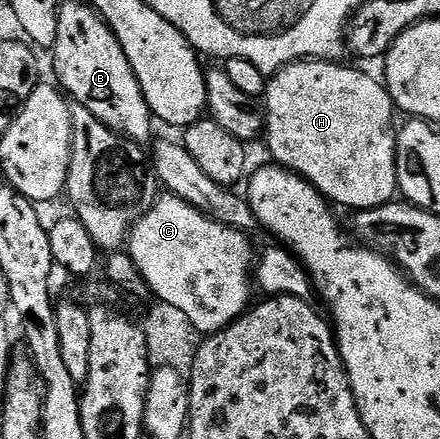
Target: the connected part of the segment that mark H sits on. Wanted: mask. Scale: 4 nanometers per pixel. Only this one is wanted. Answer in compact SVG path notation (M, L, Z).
M309 59L289 63L287 67L280 68L267 80L262 96L262 110L266 116L266 139L268 135L268 151L273 155L279 166L287 167L296 172L303 179L313 183L325 199L331 201L337 208L352 207L353 212L371 211L374 207L381 207L383 203L393 202L397 198L396 185L396 137L397 128L392 128L392 115L394 116L394 104L388 88L379 78L367 75L364 71L355 71L352 67L343 67L340 61L325 61L323 59Z

